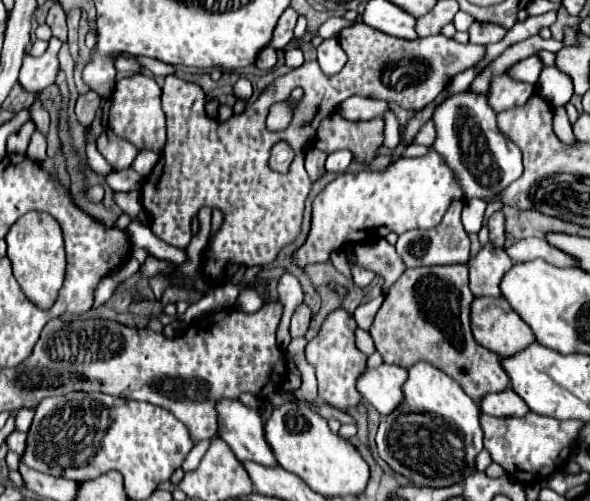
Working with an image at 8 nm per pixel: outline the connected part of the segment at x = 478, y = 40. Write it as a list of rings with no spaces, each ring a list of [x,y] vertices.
[[[472,23],[472,27],[468,29],[470,33],[470,43],[476,45],[490,45],[490,43],[498,43],[504,39],[504,35],[508,33],[504,27],[500,25],[492,25],[492,23]]]

